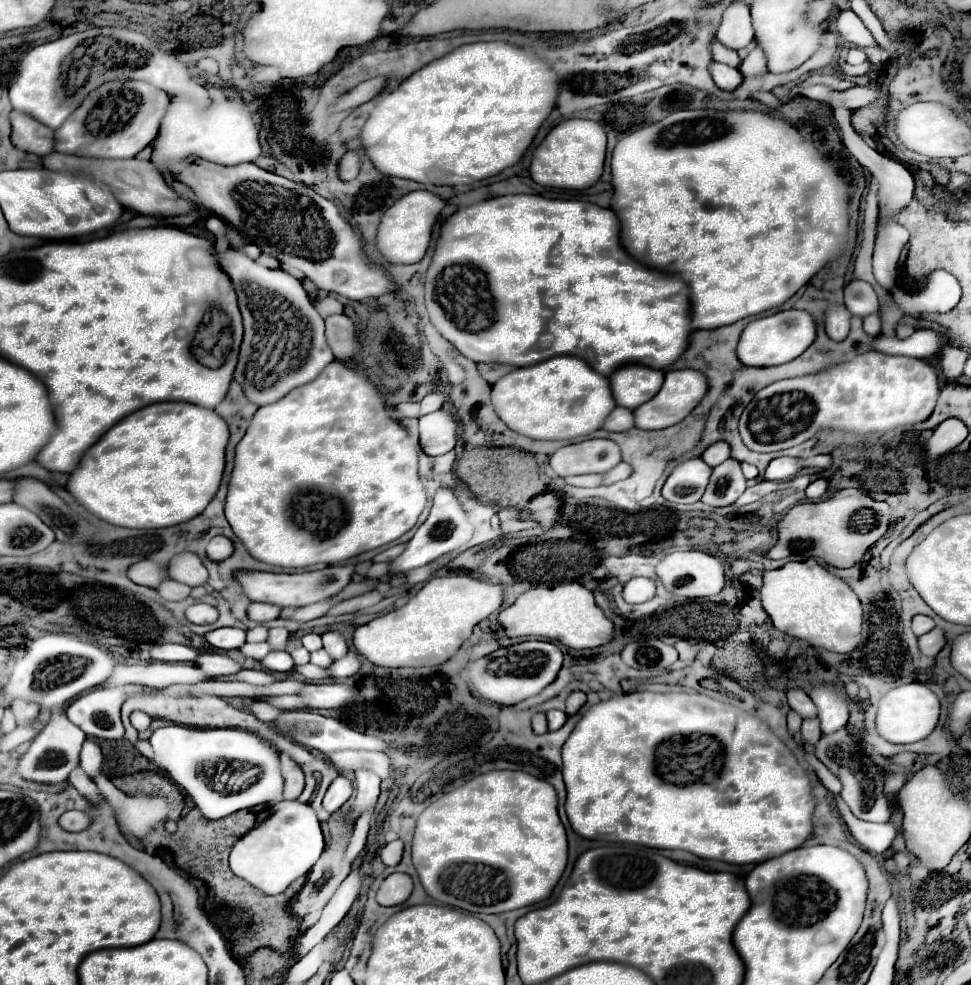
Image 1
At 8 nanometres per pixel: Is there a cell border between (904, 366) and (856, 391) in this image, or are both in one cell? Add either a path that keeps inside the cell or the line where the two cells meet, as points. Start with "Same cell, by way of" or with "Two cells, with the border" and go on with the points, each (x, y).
Same cell, by way of (888, 388)

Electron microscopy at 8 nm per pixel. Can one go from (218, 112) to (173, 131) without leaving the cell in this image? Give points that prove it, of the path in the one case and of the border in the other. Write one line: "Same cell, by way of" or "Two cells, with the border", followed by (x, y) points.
Same cell, by way of (196, 125)

